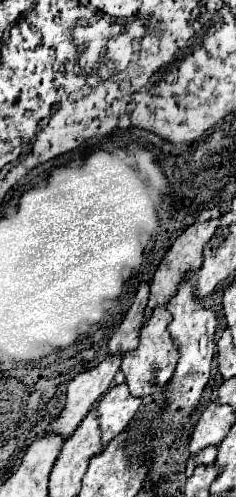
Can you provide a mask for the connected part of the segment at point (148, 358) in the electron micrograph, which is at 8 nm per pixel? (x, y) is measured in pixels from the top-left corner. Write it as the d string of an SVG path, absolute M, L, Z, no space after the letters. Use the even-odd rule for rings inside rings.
M157 306L153 310L153 314L143 322L139 348L135 348L131 352L125 352L125 356L123 356L121 370L127 378L131 394L135 394L137 398L145 398L149 394L159 392L171 380L171 374L175 372L175 358L179 358L179 350L177 350L169 330L167 330L169 322L171 322L171 314L167 312L167 308Z

